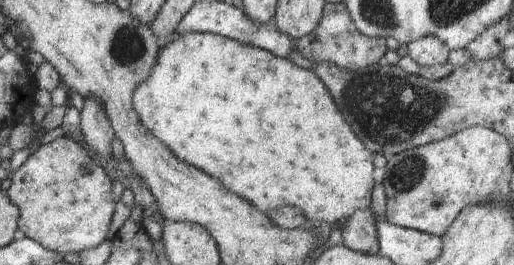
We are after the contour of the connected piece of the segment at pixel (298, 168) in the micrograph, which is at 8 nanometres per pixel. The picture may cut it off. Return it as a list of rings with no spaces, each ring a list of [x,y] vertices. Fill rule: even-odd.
[[[182,33],[173,42],[161,44],[155,56],[154,66],[150,74],[140,84],[135,86],[133,92],[134,110],[138,113],[140,122],[147,128],[152,136],[178,157],[178,160],[188,164],[194,164],[196,168],[208,172],[208,176],[222,182],[228,190],[238,194],[240,198],[252,202],[262,212],[280,208],[280,206],[296,206],[304,212],[308,220],[322,220],[331,224],[337,224],[342,230],[347,218],[354,214],[355,210],[364,210],[371,207],[372,186],[377,181],[374,172],[372,158],[374,154],[368,152],[368,148],[356,138],[356,134],[346,126],[344,118],[340,116],[334,100],[330,98],[326,86],[320,82],[318,75],[293,63],[290,59],[274,56],[271,52],[260,47],[246,45],[234,39],[212,33]]]

